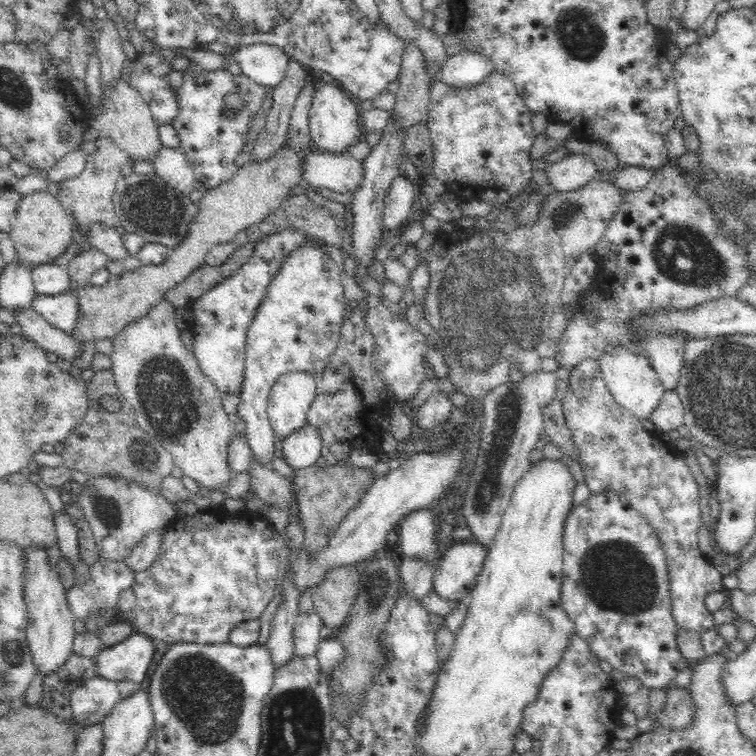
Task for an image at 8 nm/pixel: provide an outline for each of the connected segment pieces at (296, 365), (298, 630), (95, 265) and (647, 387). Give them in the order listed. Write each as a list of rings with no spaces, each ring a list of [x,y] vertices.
[[[303,247],[295,251],[288,259],[281,264],[278,275],[270,284],[269,292],[265,300],[254,316],[250,328],[246,334],[246,354],[247,362],[245,378],[239,394],[242,397],[242,404],[238,408],[236,415],[244,419],[246,423],[246,437],[248,444],[253,450],[253,455],[257,463],[273,469],[274,460],[278,458],[276,453],[276,434],[272,429],[270,417],[267,413],[267,398],[270,389],[282,374],[286,372],[312,372],[318,374],[326,368],[328,356],[334,350],[339,339],[339,324],[342,322],[345,313],[346,298],[344,297],[343,286],[340,281],[341,267],[331,258],[330,254],[320,247]]]
[[[315,610],[297,614],[293,630],[296,656],[301,657],[316,652],[318,643],[322,640],[319,635],[322,624],[322,619]]]
[[[93,247],[88,250],[82,248],[69,260],[66,270],[70,277],[74,279],[75,286],[81,289],[89,285],[89,279],[93,273],[99,269],[106,268],[106,264],[108,264],[108,257],[100,250]]]
[[[609,344],[603,348],[599,364],[604,382],[618,404],[636,415],[636,418],[647,420],[648,415],[658,406],[665,392],[649,356],[630,351],[622,345]]]

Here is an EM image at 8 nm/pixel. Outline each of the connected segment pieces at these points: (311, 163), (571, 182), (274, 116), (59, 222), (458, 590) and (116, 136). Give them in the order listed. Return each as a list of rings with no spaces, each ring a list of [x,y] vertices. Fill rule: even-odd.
[[[312,148],[308,152],[308,156],[306,156],[304,174],[302,174],[299,184],[302,186],[308,184],[312,188],[316,188],[318,185],[330,187],[330,189],[340,194],[353,196],[354,192],[358,192],[358,188],[362,186],[362,182],[364,182],[364,161],[356,160],[349,154],[336,156],[335,154]]]
[[[569,153],[558,162],[550,163],[545,171],[552,188],[562,193],[576,190],[597,176],[590,154]]]
[[[291,59],[284,80],[272,90],[272,106],[268,110],[266,124],[250,149],[252,159],[269,157],[284,141],[290,128],[290,114],[302,88],[308,84],[302,63]]]
[[[45,190],[23,195],[15,220],[11,223],[11,230],[7,233],[15,245],[19,263],[34,268],[51,264],[54,258],[63,255],[75,232],[74,224],[67,213],[60,201]]]
[[[455,540],[434,571],[434,589],[451,601],[468,599],[488,547],[482,541]]]
[[[118,80],[114,84],[114,92],[106,94],[106,110],[102,116],[88,120],[88,127],[83,135],[83,141],[96,140],[100,137],[110,137],[118,147],[127,152],[131,162],[154,162],[158,152],[162,150],[162,142],[158,136],[158,123],[154,120],[151,108],[147,102],[132,88],[128,82]]]

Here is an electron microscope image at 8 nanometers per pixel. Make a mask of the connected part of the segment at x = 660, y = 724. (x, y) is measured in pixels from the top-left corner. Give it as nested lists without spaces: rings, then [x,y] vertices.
[[[670,684],[665,689],[663,698],[664,704],[656,714],[647,711],[644,716],[638,717],[636,728],[639,735],[648,735],[659,729],[683,732],[697,722],[699,706],[692,695],[690,684],[685,686]]]

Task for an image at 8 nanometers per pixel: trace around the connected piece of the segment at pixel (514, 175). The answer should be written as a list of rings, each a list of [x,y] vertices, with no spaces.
[[[496,70],[473,87],[456,87],[438,76],[430,90],[428,120],[425,122],[431,140],[432,176],[442,182],[457,201],[482,200],[492,208],[502,208],[520,194],[531,192],[529,188],[534,168],[530,148],[537,135],[532,116],[533,112],[524,104],[515,84]]]

